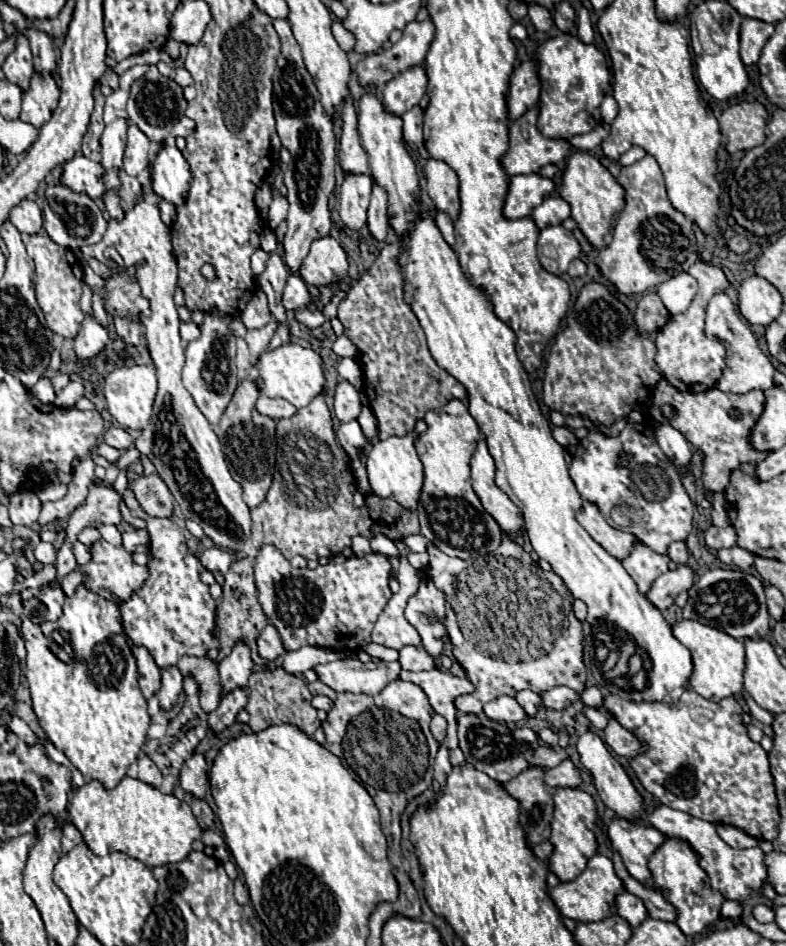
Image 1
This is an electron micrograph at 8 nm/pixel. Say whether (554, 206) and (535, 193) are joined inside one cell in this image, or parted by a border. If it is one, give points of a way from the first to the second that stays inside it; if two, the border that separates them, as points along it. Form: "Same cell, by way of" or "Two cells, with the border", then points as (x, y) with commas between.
Two cells, with the border (531, 216), (534, 208), (540, 206), (549, 195), (556, 193)

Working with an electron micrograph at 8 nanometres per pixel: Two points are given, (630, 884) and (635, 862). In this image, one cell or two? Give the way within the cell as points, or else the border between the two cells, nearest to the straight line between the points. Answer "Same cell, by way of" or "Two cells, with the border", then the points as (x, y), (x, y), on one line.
Two cells, with the border (614, 850), (620, 853), (626, 870), (632, 878), (635, 878), (644, 886), (655, 889)

